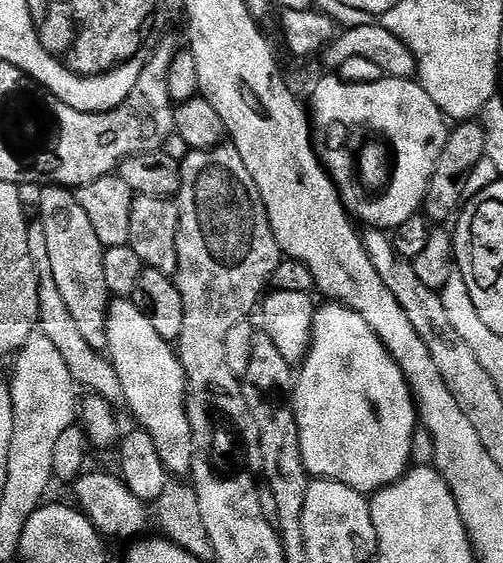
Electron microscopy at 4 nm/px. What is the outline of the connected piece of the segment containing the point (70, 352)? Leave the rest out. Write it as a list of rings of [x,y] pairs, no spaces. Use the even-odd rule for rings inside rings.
[[[34,224],[28,229],[28,252],[34,261],[34,271],[38,277],[38,321],[41,333],[56,344],[60,356],[64,356],[64,364],[68,364],[68,372],[72,372],[75,383],[79,387],[87,386],[90,392],[97,392],[101,397],[110,400],[121,395],[120,380],[107,357],[85,343],[84,336],[76,328],[76,320],[72,320],[72,312],[68,312],[68,304],[60,297],[60,288],[56,288],[56,280],[52,280],[52,263],[48,260],[48,240],[44,240],[41,225]]]

